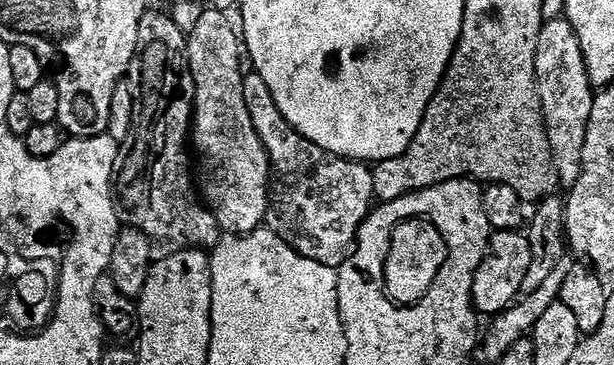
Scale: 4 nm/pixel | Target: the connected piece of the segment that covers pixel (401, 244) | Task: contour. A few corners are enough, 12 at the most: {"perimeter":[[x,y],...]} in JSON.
{"perimeter":[[403,221],[383,257],[383,288],[398,307],[431,291],[445,262],[429,221]]}

